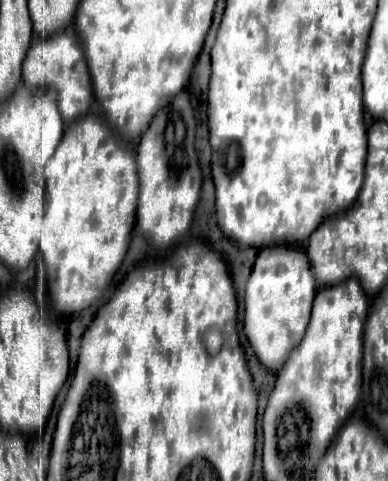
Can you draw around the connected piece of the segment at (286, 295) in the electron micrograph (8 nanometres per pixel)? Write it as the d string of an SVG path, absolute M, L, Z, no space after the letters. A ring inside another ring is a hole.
M273 246L259 252L253 272L247 280L243 330L255 350L257 360L267 370L277 372L285 364L289 352L303 338L303 332L309 324L315 292L317 288L315 278L311 276L311 264L307 264L307 254L303 250Z

